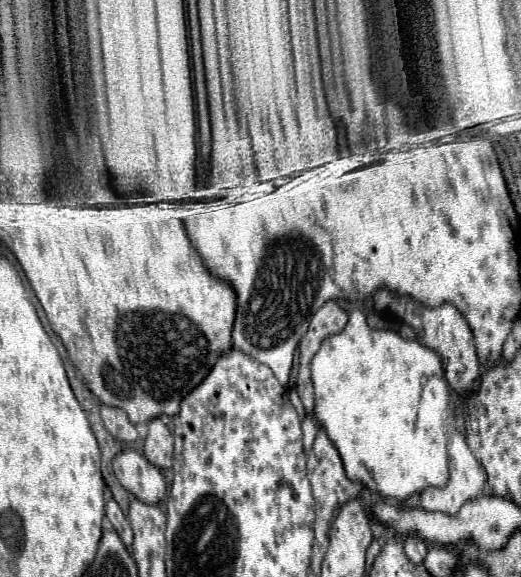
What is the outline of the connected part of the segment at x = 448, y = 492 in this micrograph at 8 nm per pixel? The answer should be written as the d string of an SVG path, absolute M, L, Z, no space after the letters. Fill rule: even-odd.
M455 428L451 430L447 448L449 448L449 474L451 474L447 488L427 488L427 490L423 490L421 492L421 506L423 506L423 510L429 510L429 512L457 514L457 510L461 510L461 506L467 500L481 496L483 484L485 484L485 468L481 466L481 462L477 462L477 458L469 450L465 438Z

